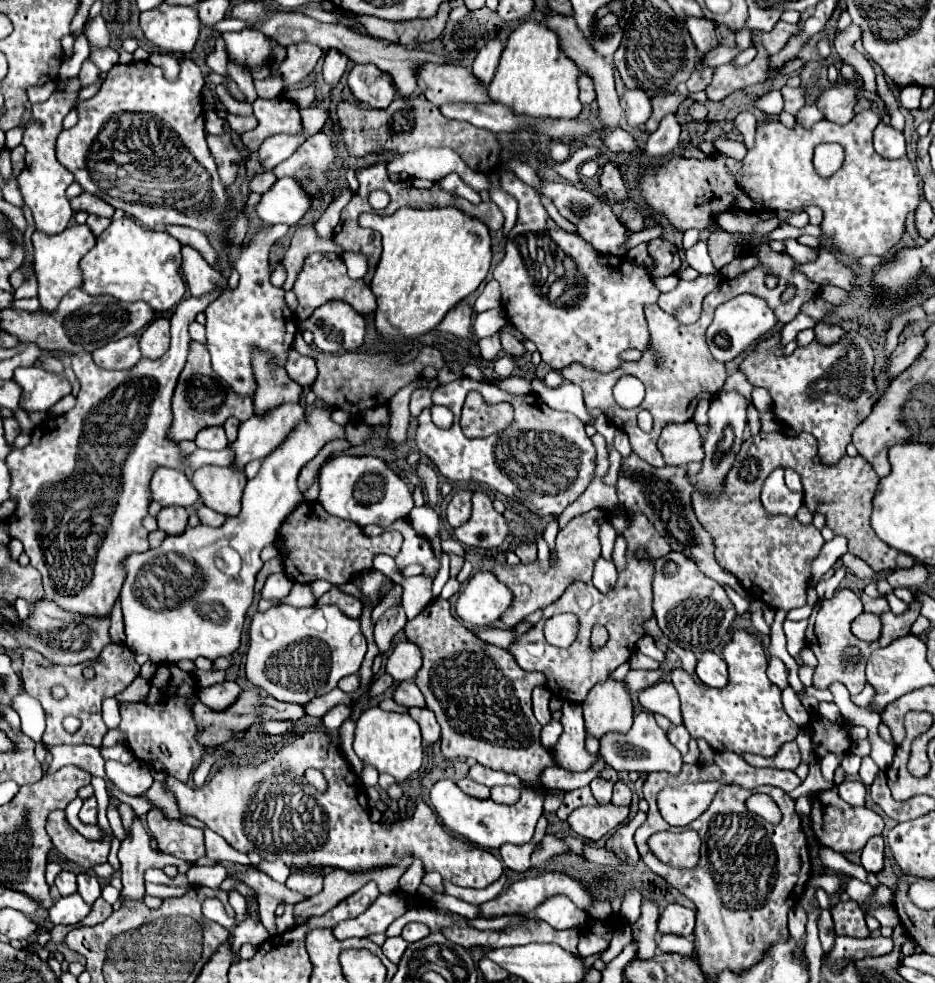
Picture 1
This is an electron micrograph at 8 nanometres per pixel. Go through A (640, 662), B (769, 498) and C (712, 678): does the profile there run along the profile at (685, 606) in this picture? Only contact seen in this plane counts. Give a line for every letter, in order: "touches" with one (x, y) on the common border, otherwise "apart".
A: apart
B: apart
C: touches (704, 652)

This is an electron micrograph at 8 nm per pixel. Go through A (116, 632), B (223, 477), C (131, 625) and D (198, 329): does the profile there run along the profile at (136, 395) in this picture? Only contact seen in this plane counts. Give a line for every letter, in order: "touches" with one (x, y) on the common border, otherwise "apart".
A: touches (112, 608)
B: touches (208, 464)
C: touches (125, 571)
D: touches (188, 330)

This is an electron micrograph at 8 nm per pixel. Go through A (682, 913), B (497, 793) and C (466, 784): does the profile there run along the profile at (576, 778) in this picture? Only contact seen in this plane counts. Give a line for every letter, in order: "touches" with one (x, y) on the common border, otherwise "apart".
A: apart
B: apart
C: apart

